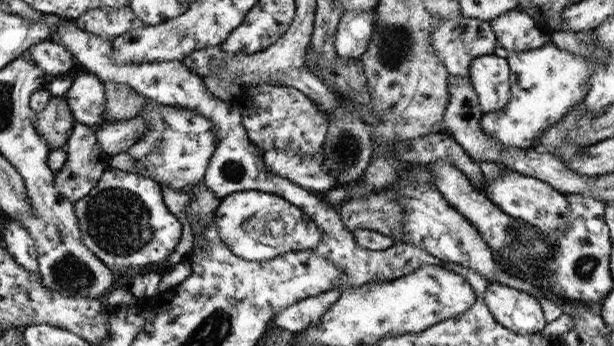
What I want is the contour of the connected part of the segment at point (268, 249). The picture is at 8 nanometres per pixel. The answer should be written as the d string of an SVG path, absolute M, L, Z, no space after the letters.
M239 191L218 202L218 226L231 251L248 261L267 262L289 251L314 250L321 243L320 228L296 204L266 191Z

